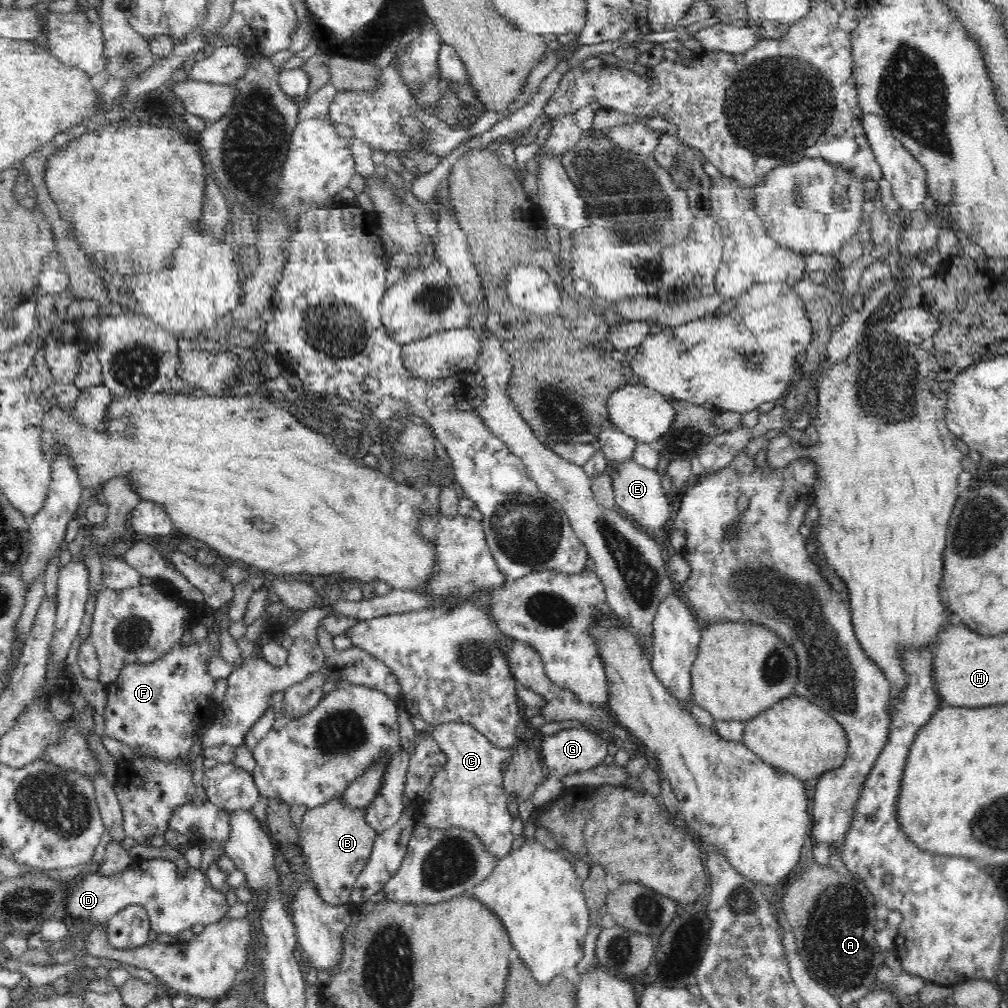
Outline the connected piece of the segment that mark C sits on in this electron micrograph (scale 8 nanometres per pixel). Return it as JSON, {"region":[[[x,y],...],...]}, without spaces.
{"region":[[[452,722],[438,724],[432,730],[419,731],[419,734],[428,734],[436,742],[438,748],[445,754],[446,762],[432,775],[432,780],[426,791],[416,800],[417,812],[414,821],[418,825],[425,826],[430,830],[448,830],[459,828],[464,832],[473,834],[481,844],[483,850],[500,861],[512,852],[512,842],[522,835],[523,824],[517,816],[512,819],[506,809],[508,802],[507,794],[503,785],[504,764],[509,764],[514,756],[515,747],[498,748],[480,734],[473,726],[466,723]]]}

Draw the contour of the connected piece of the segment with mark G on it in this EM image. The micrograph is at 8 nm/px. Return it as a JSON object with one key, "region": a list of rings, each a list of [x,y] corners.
{"region":[[[584,728],[560,729],[552,735],[543,736],[539,756],[546,775],[544,785],[531,798],[536,808],[543,807],[561,796],[566,789],[562,782],[564,776],[598,766],[606,756],[606,746],[606,742],[602,740],[598,732],[588,731]]]}

